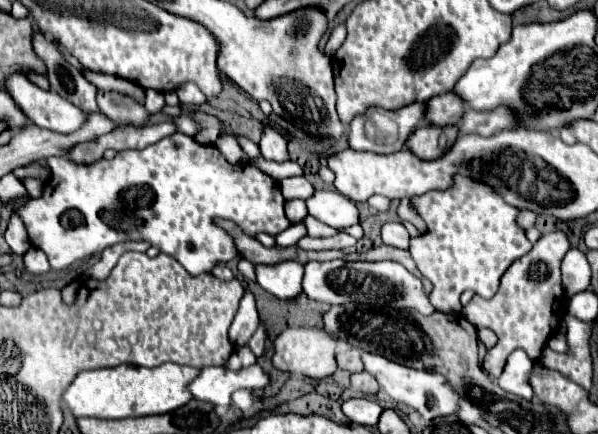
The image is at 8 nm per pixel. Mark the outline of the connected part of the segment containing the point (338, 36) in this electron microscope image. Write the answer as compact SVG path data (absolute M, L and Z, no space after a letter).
M340 22L340 24L332 30L332 36L330 36L330 40L326 42L324 52L326 52L328 56L332 56L332 54L336 52L336 48L340 48L340 44L344 42L344 38L346 38L346 24Z

